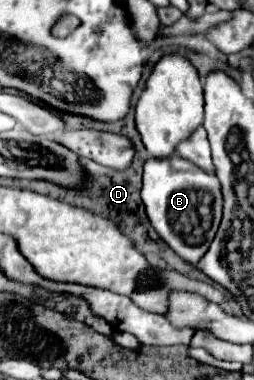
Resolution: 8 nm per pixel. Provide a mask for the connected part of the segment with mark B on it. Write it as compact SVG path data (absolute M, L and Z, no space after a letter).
M179 155L163 159L149 157L145 161L141 199L145 203L147 217L159 237L177 255L195 265L211 245L211 239L215 237L223 217L223 195L217 175L195 167L195 163Z

